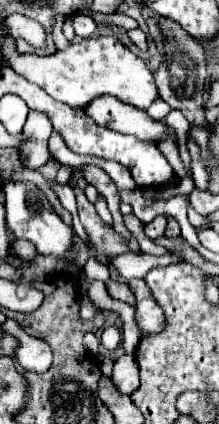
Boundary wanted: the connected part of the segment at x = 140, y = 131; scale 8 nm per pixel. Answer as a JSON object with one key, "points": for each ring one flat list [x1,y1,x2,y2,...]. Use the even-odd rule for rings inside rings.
{"points":[[111,95,95,97,89,105,83,107,83,113,101,127,117,133,129,133,141,141,151,141,155,145,159,145,161,139,175,135,175,131,165,121,157,121,149,117,147,111,125,105]]}

